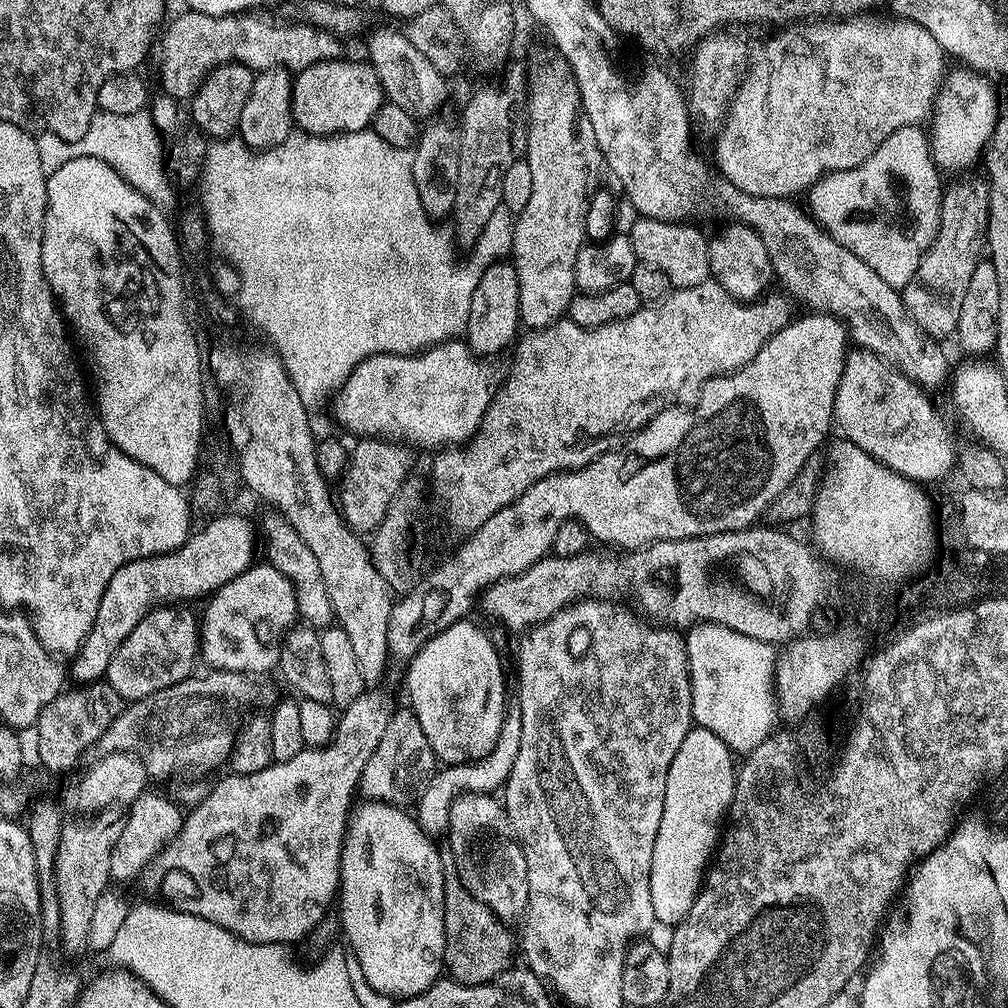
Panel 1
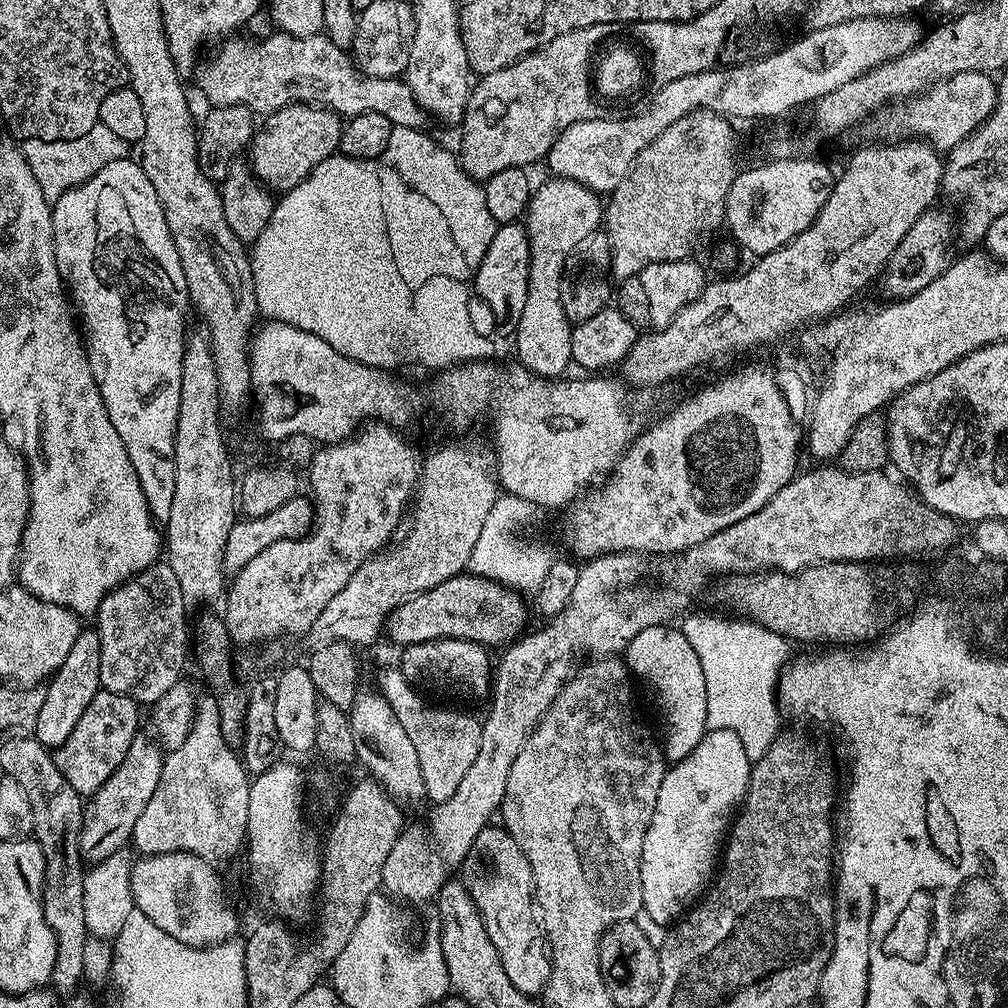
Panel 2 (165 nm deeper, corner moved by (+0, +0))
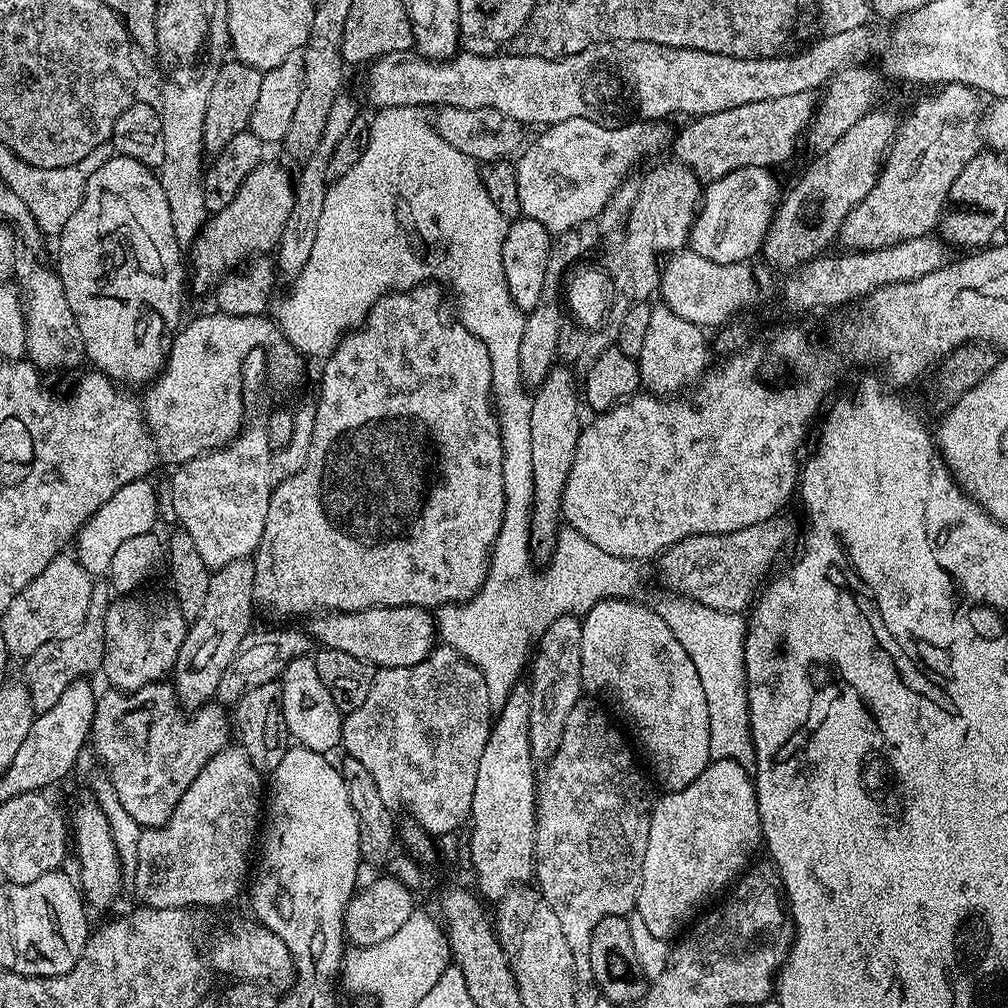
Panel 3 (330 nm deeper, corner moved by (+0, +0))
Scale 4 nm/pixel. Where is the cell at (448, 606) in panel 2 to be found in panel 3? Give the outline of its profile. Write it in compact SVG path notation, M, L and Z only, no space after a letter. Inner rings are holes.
M394 606L367 608L357 612L326 612L311 617L310 635L317 645L343 650L371 664L373 669L418 666L438 644L438 624L426 608Z

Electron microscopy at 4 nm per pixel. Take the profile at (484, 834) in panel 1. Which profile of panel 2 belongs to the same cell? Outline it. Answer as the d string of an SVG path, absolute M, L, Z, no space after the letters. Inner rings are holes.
M489 826L481 830L478 838L474 838L462 865L463 872L462 882L470 898L474 898L474 906L480 912L482 922L486 926L486 934L490 934L490 942L494 942L494 950L498 950L498 958L502 958L502 970L506 970L510 982L514 982L514 986L522 990L522 994L535 997L543 993L552 973L552 953L548 950L546 933L534 907L532 871L530 862L526 862L526 854L522 854L518 842L514 842L507 828Z

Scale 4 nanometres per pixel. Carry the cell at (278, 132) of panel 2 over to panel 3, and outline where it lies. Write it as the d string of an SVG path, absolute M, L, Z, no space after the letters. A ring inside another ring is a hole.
M262 162L244 179L238 194L234 194L234 202L230 202L226 210L215 213L193 242L190 280L196 283L198 291L211 293L225 278L226 270L235 269L261 254L271 253L282 238L286 220L294 207L294 180L291 175L288 177L282 165L268 163Z

